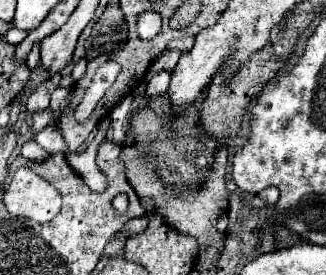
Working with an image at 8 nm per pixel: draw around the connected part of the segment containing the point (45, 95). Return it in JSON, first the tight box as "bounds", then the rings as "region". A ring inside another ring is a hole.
{"bounds":[26,74,62,112],"region":[[[58,74],[58,76],[48,76],[48,80],[44,80],[42,84],[38,84],[36,90],[28,96],[26,110],[28,110],[28,112],[40,112],[40,110],[48,108],[50,96],[52,96],[52,92],[58,88],[60,78],[62,78],[60,74]]]}

